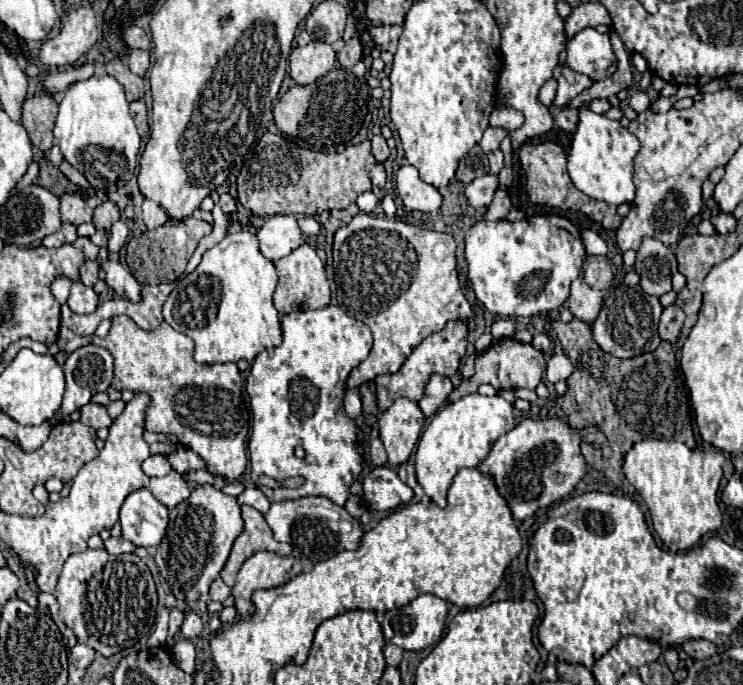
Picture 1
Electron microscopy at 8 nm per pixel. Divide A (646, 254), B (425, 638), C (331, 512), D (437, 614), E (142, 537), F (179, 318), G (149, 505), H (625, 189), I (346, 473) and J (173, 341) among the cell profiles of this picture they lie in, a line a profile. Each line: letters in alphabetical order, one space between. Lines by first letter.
A
B D
C
E G
F
H
I
J

